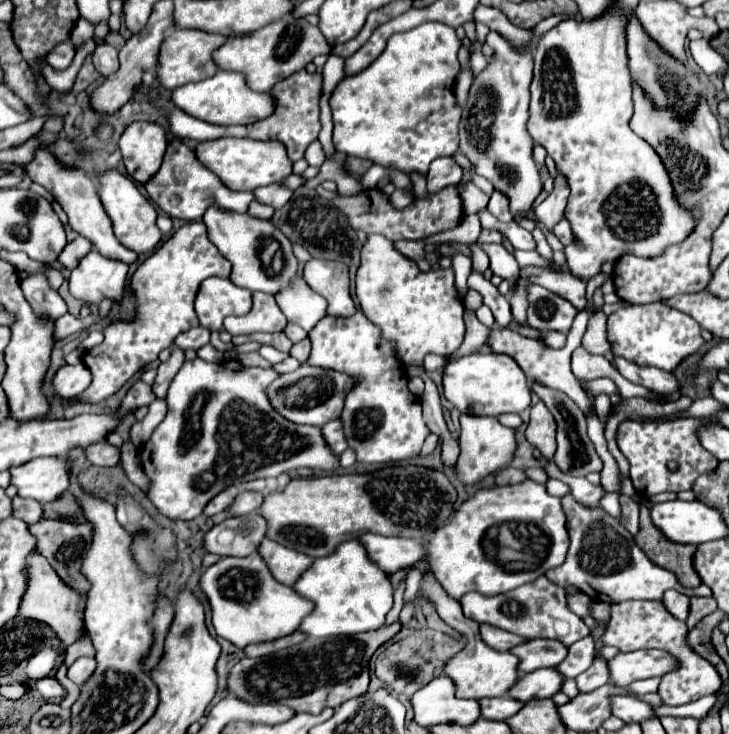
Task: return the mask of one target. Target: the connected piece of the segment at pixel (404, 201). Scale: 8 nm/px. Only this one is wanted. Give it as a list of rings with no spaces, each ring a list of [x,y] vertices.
[[[396,189],[396,191],[390,195],[390,203],[392,203],[396,209],[404,209],[406,205],[410,205],[412,199],[414,199],[412,193],[406,193],[406,191],[400,191],[400,189]]]

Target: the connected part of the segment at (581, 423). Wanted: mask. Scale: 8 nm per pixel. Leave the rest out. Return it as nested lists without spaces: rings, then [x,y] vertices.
[[[532,381],[532,391],[544,401],[544,405],[550,409],[550,413],[554,415],[554,419],[558,423],[558,437],[556,437],[558,439],[558,449],[556,449],[556,455],[554,455],[554,463],[560,467],[560,471],[568,473],[568,475],[576,475],[576,477],[586,477],[592,471],[596,471],[596,473],[602,471],[602,461],[596,455],[592,441],[588,439],[586,417],[580,411],[580,407],[572,399],[568,399],[566,393],[560,393],[560,391],[544,387],[544,385],[538,385],[534,381]]]

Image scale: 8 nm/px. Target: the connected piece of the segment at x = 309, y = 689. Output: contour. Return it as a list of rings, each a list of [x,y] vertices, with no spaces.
[[[400,623],[388,625],[388,627],[380,627],[376,631],[368,631],[368,633],[360,633],[356,637],[330,637],[330,639],[316,639],[316,637],[308,637],[304,643],[294,645],[290,649],[278,651],[274,655],[268,657],[258,657],[258,659],[242,659],[240,663],[236,663],[232,667],[230,679],[228,679],[228,691],[244,701],[252,701],[252,703],[284,703],[288,707],[292,707],[296,713],[304,711],[304,713],[312,713],[318,715],[322,709],[326,707],[340,707],[344,701],[360,697],[368,691],[368,661],[372,657],[372,653],[386,643],[388,639],[392,639],[398,631],[400,631]]]

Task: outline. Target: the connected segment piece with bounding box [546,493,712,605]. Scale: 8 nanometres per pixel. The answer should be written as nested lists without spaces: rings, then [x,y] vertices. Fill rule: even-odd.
[[[572,493],[562,497],[562,507],[566,513],[566,527],[570,533],[570,549],[564,565],[546,573],[546,577],[552,583],[560,587],[576,585],[590,599],[610,605],[632,599],[662,599],[662,593],[666,589],[676,589],[688,597],[712,595],[712,591],[706,585],[694,589],[682,587],[672,571],[652,565],[652,561],[648,561],[648,557],[644,557],[644,553],[640,553],[640,549],[636,547],[630,531],[624,529],[602,507],[584,507],[572,497]]]

